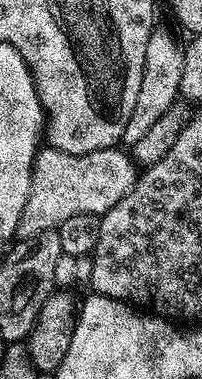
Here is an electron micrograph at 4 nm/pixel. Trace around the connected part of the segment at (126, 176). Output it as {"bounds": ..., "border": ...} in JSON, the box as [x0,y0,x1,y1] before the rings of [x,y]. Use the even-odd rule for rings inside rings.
{"bounds":[17,147,136,240],"border":[[[115,147],[84,155],[68,155],[59,149],[39,148],[34,155],[28,203],[24,203],[24,215],[20,215],[17,240],[32,239],[32,235],[40,235],[49,229],[57,230],[60,223],[72,219],[72,215],[101,215],[116,207],[136,180],[136,166],[131,154],[121,151],[126,152]]]}

